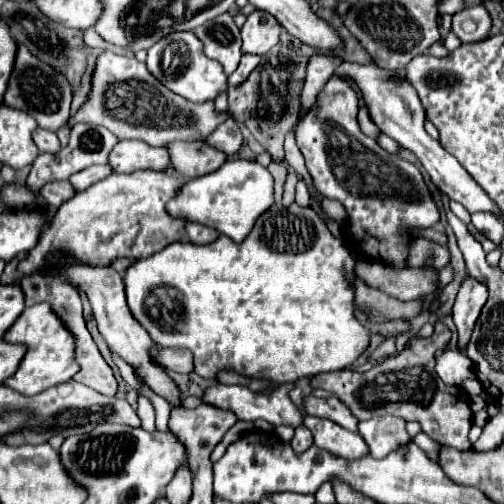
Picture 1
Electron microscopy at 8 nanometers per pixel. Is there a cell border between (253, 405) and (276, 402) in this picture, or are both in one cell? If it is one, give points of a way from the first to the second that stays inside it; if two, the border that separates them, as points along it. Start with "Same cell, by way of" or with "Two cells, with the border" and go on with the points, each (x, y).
Same cell, by way of (252, 408), (260, 411)

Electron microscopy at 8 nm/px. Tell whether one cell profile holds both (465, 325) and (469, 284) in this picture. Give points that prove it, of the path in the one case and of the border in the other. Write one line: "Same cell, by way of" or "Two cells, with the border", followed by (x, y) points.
Same cell, by way of (461, 325)

